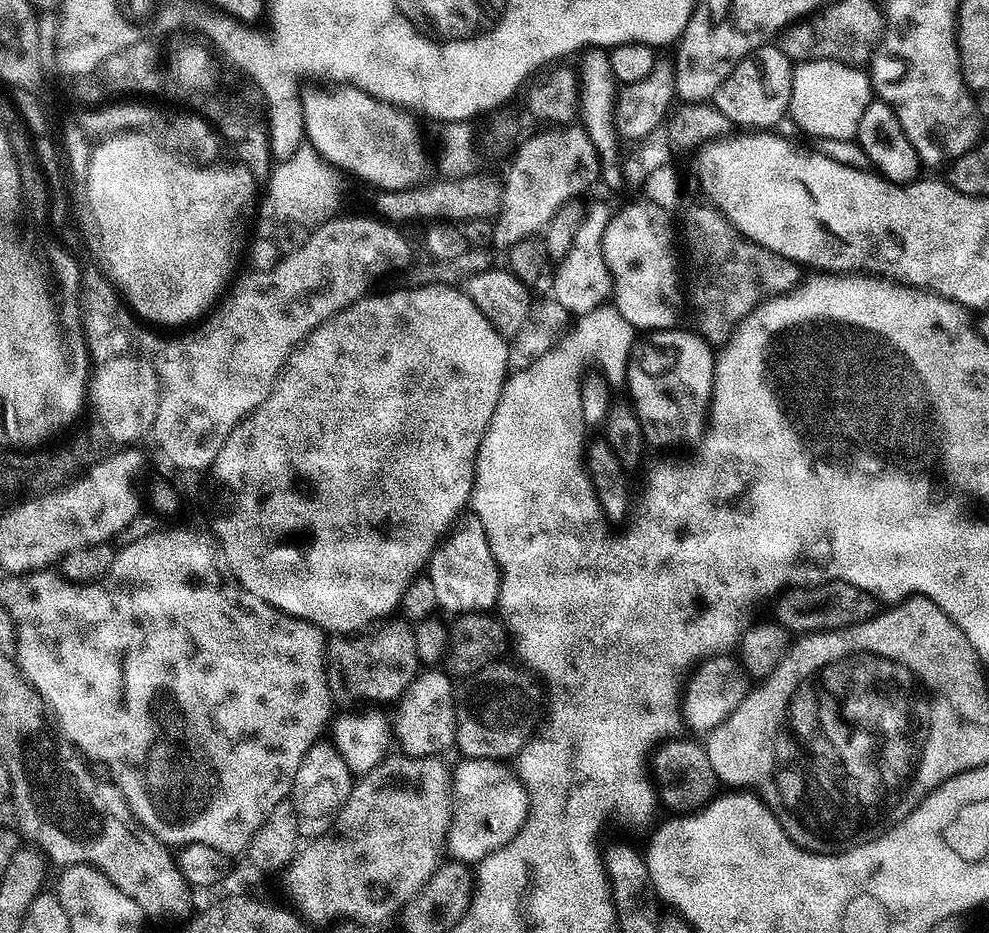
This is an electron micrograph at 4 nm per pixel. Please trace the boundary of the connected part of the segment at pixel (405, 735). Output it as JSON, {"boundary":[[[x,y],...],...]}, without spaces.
{"boundary":[[[424,670],[409,682],[407,690],[400,695],[394,716],[394,740],[400,743],[399,751],[406,756],[440,756],[456,742],[456,697],[457,689],[452,689],[453,677],[447,671]]]}

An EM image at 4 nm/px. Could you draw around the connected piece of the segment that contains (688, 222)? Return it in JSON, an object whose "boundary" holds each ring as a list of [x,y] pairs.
{"boundary":[[[696,204],[683,209],[682,240],[688,243],[688,260],[692,263],[692,285],[687,285],[686,296],[692,299],[700,335],[713,346],[723,346],[733,328],[769,296],[792,291],[802,279],[802,268],[795,260],[782,258],[741,236],[715,207],[707,207]]]}

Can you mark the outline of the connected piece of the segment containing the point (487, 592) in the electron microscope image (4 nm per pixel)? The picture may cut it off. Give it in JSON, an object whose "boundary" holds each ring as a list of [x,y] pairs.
{"boundary":[[[464,514],[455,521],[454,527],[445,535],[437,547],[434,557],[426,566],[426,575],[434,582],[434,598],[441,609],[463,614],[466,612],[488,612],[496,608],[496,599],[500,593],[500,567],[492,557],[490,542],[486,538],[486,530],[482,530],[482,522],[474,514]]]}

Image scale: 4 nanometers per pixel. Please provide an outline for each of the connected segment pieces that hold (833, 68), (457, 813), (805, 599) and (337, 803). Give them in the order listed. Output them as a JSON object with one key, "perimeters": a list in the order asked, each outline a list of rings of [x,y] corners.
{"perimeters":[[[[814,58],[799,61],[793,67],[790,116],[802,129],[812,132],[817,138],[851,140],[855,137],[858,126],[861,125],[862,115],[874,99],[871,87],[871,77],[855,65],[841,62],[835,58]]],[[[461,759],[461,764],[457,768],[451,769],[452,774],[452,825],[448,827],[448,838],[446,841],[446,852],[448,852],[453,861],[459,862],[465,866],[475,865],[482,858],[489,856],[494,850],[498,850],[502,846],[506,846],[506,842],[510,842],[519,834],[520,828],[528,821],[528,790],[523,782],[516,777],[515,771],[507,763],[499,760],[469,760]]],[[[829,580],[826,584],[787,589],[775,604],[775,623],[792,634],[833,632],[835,628],[848,628],[852,624],[860,624],[863,620],[871,620],[878,611],[876,597],[858,586],[847,584],[845,580]]],[[[327,739],[317,740],[310,750],[306,750],[306,758],[302,758],[302,766],[298,766],[298,774],[294,774],[290,793],[301,837],[326,836],[333,831],[336,816],[352,792],[353,783],[353,772],[346,766],[342,754],[338,754],[336,747]]]]}

